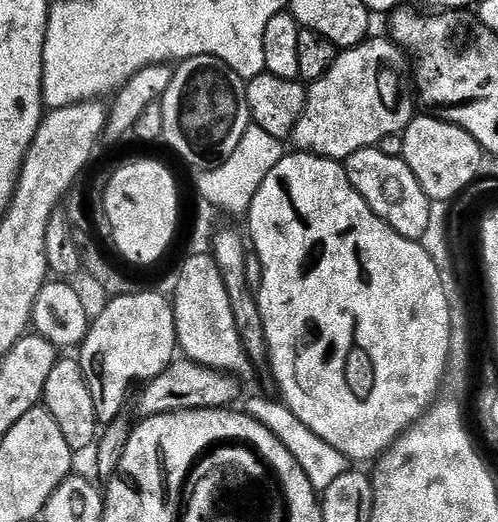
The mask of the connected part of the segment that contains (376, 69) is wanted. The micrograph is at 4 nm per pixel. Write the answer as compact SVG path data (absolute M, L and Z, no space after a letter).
M375 37L367 38L365 43L361 43L359 47L352 47L343 50L338 56L336 65L332 65L332 69L328 69L328 73L324 73L324 77L320 77L320 81L309 84L306 92L306 104L304 105L304 113L300 117L300 121L296 121L296 129L292 136L292 143L295 143L299 152L307 155L322 155L325 159L336 159L339 161L346 160L349 155L356 153L365 147L372 147L378 144L384 137L389 135L401 135L405 131L406 126L409 125L416 117L416 110L414 111L414 103L410 100L410 91L412 95L412 75L406 72L406 63L408 67L408 56L397 43L391 41L389 38L374 39Z

